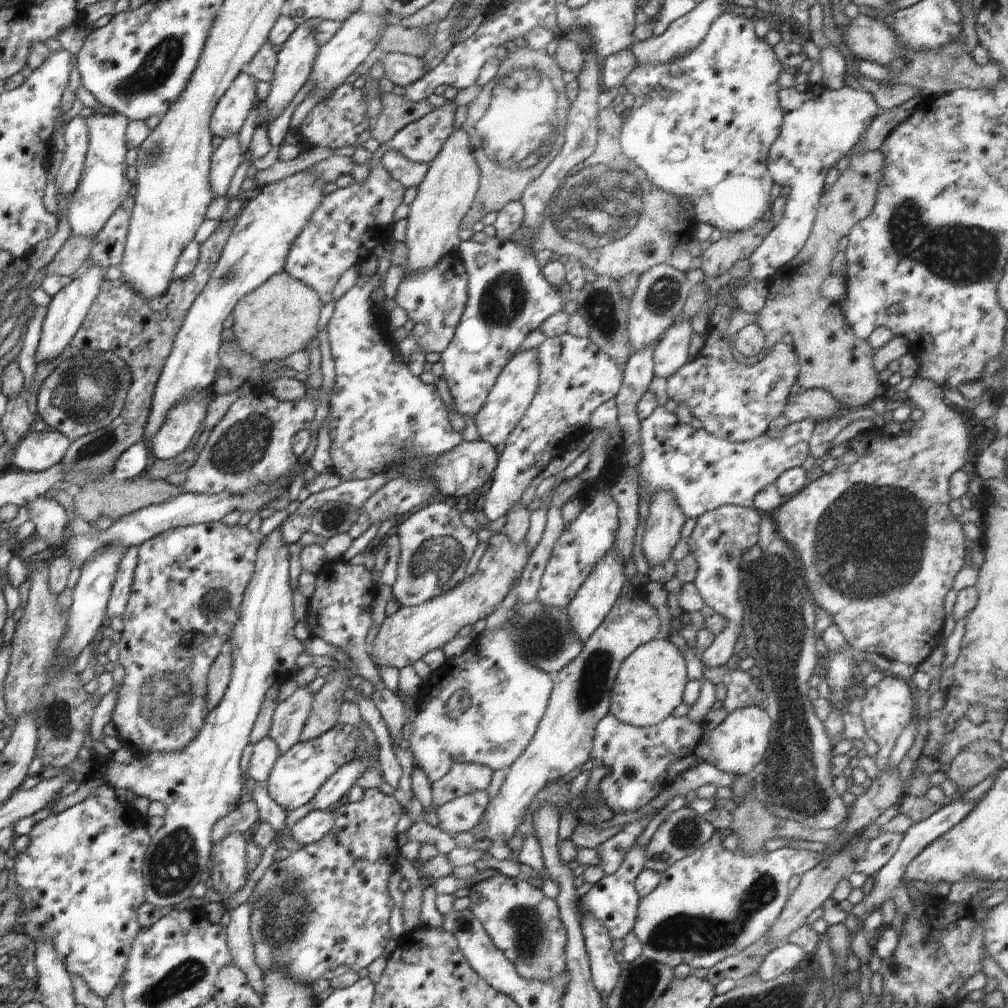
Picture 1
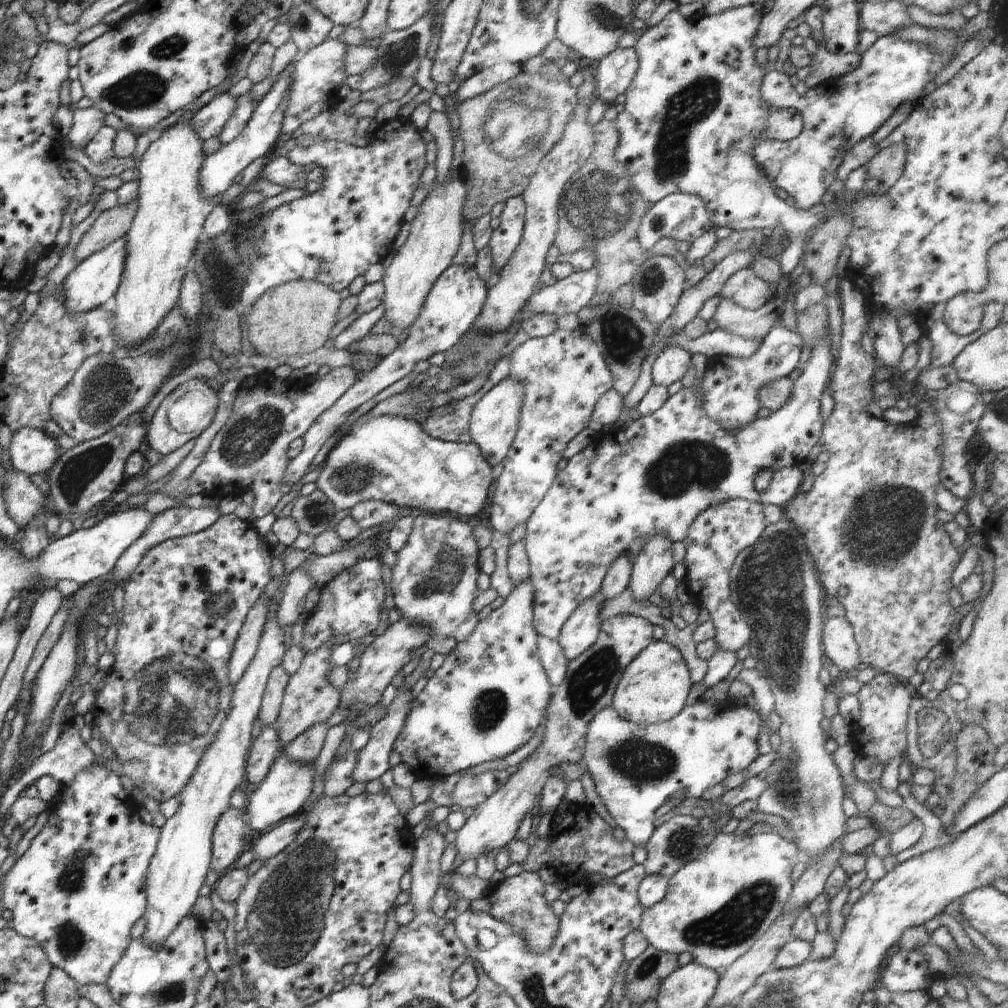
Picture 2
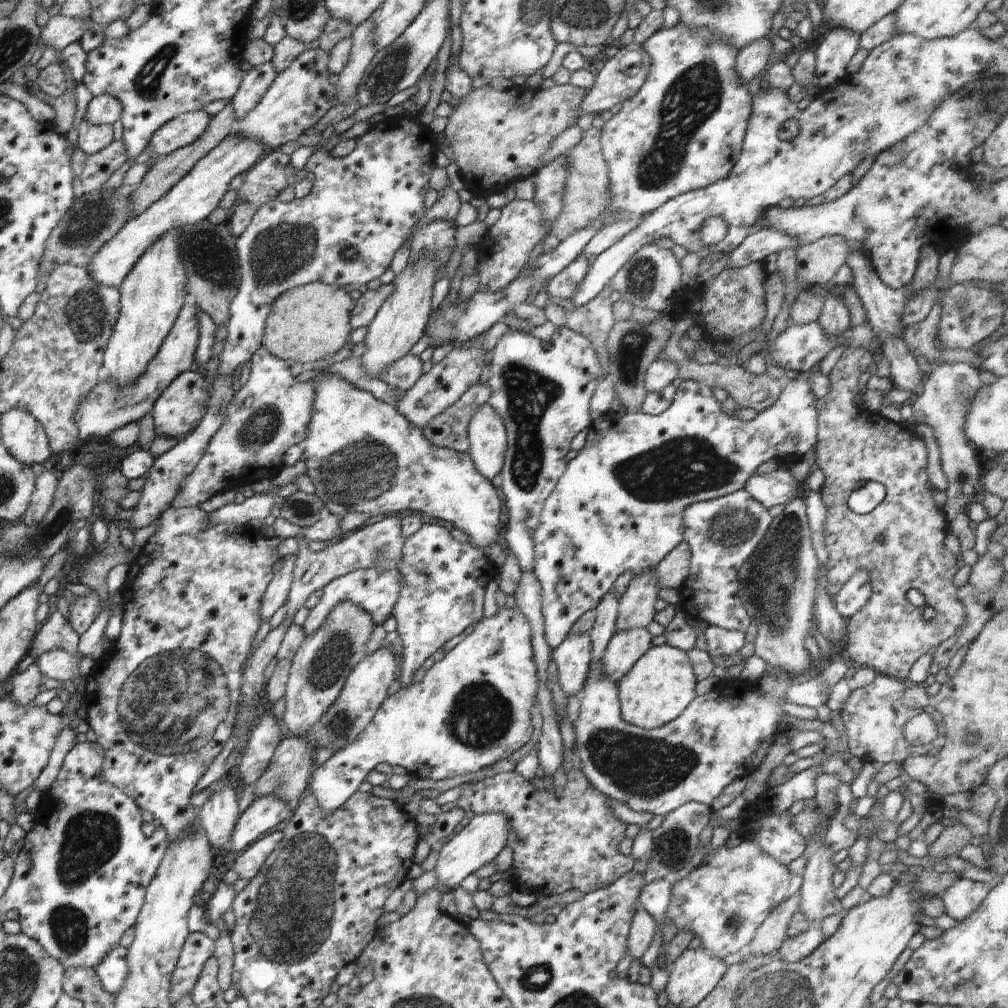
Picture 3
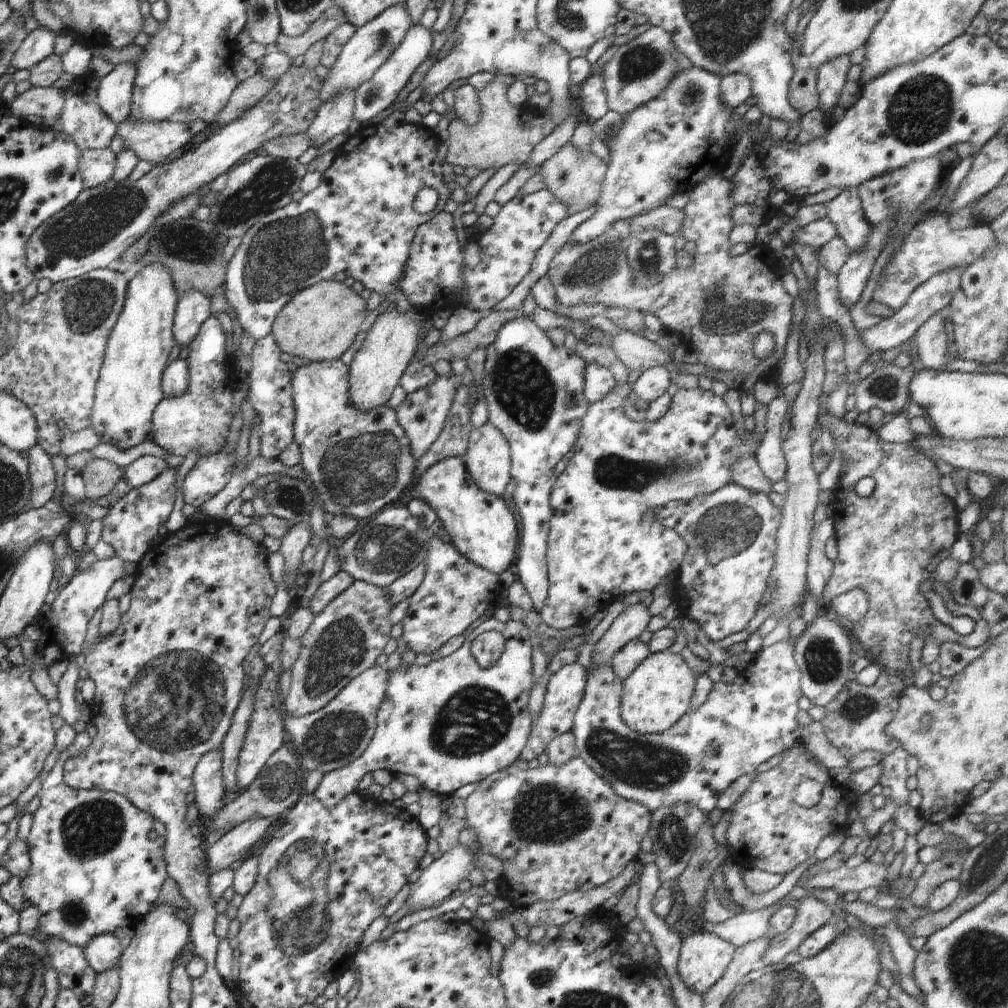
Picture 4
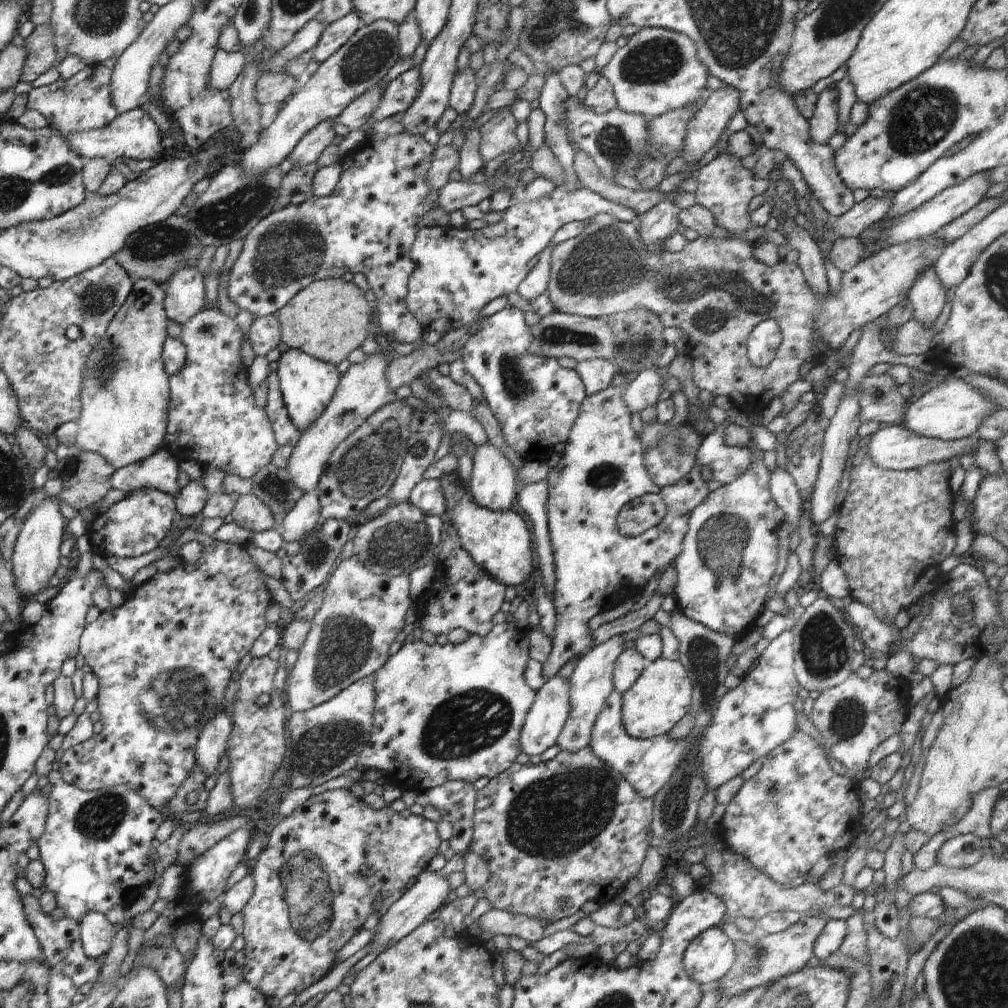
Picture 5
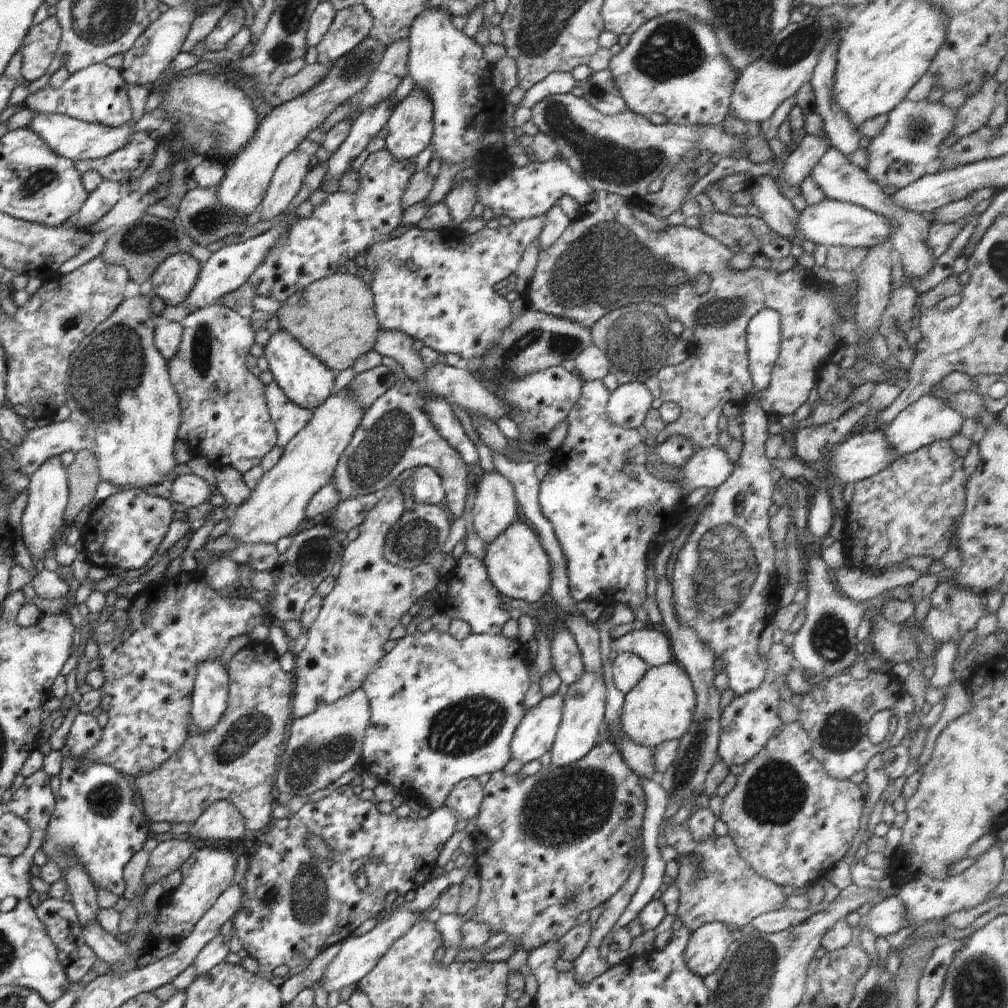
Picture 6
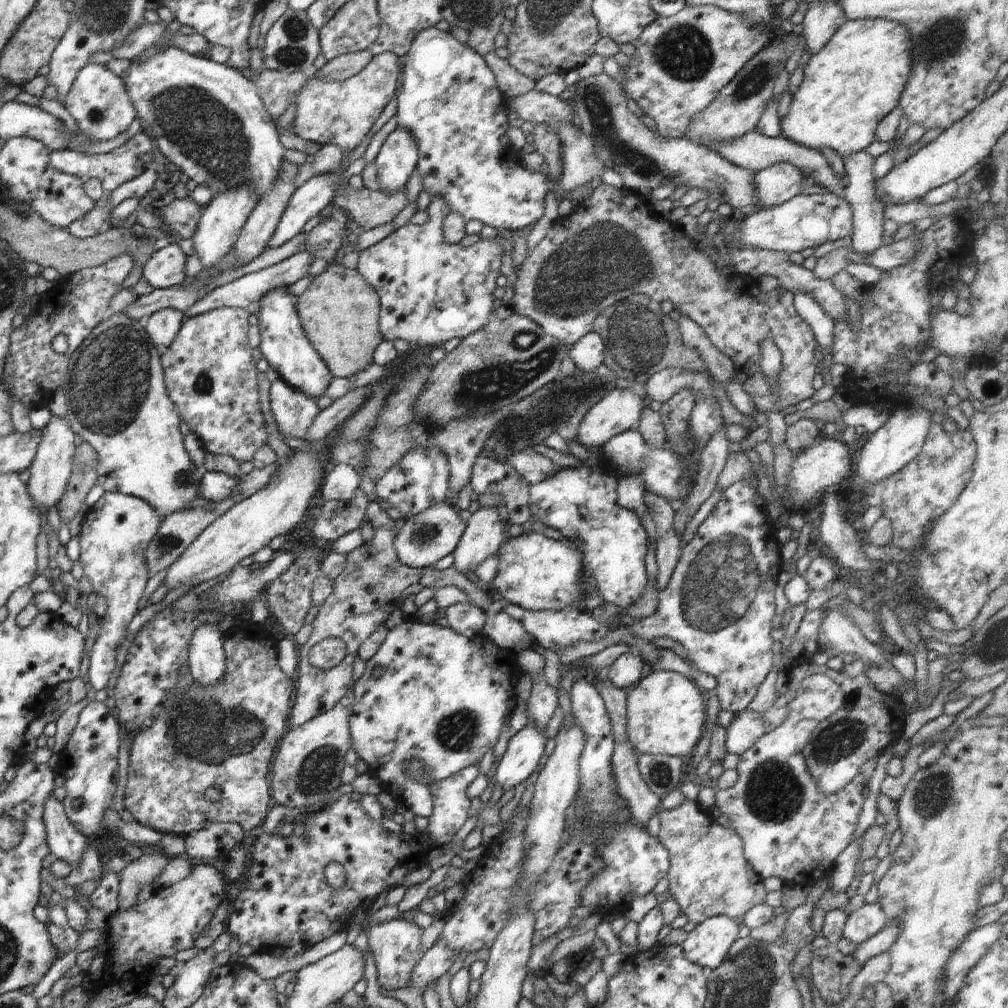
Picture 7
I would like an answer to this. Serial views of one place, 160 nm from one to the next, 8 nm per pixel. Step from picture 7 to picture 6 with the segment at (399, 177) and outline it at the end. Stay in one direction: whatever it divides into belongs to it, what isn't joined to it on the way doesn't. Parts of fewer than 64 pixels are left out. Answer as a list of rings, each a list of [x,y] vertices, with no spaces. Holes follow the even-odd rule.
[[[414,87],[393,108],[386,126],[388,152],[396,160],[415,158],[432,143],[433,102],[429,94]]]

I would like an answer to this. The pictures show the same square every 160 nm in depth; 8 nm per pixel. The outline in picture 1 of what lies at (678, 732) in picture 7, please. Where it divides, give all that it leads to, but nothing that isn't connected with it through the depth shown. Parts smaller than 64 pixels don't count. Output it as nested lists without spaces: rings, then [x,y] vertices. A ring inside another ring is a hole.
[[[652,639],[629,654],[620,665],[612,686],[609,712],[620,722],[635,727],[660,724],[683,702],[688,681],[684,653],[668,639]]]

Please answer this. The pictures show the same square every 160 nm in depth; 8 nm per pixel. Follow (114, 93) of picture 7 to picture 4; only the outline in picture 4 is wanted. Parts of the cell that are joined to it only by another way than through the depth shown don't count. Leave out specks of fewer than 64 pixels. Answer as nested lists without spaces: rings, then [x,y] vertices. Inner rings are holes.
[[[86,72],[77,76],[72,86],[63,90],[65,103],[59,118],[60,132],[67,134],[79,149],[108,148],[110,141],[117,133],[117,124],[112,122],[97,105],[96,95],[100,79],[94,74]]]

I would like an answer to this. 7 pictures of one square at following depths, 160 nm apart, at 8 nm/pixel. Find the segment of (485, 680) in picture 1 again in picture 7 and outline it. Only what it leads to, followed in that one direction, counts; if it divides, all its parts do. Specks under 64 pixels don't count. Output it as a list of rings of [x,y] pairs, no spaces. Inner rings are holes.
[[[409,609],[404,622],[388,631],[376,654],[365,664],[364,672],[353,689],[355,699],[349,726],[352,746],[359,758],[366,761],[369,771],[379,778],[383,790],[406,807],[411,818],[428,818],[433,811],[430,784],[476,765],[498,742],[504,730],[508,699],[514,695],[515,681],[522,675],[518,672],[517,653],[500,648],[482,634],[466,638],[450,627],[426,624],[414,617]],[[377,666],[384,666],[386,673],[374,679],[371,674]],[[409,758],[420,761],[423,771],[428,774],[426,780],[420,782],[404,775],[404,762]]]

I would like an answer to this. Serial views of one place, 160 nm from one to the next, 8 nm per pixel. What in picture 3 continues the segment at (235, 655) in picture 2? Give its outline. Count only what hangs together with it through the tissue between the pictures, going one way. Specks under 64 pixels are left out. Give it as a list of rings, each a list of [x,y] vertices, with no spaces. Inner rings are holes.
[[[288,555],[283,562],[282,568],[275,572],[274,578],[270,581],[266,592],[261,600],[259,617],[262,622],[270,620],[276,610],[282,606],[286,600],[293,583],[296,555]]]

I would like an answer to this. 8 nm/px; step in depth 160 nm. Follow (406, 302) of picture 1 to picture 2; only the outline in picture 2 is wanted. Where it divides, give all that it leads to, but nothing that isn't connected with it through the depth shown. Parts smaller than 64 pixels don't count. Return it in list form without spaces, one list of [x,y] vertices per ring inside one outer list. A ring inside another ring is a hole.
[[[452,263],[433,282],[428,296],[424,299],[424,304],[420,309],[415,324],[409,328],[406,336],[400,340],[398,347],[386,355],[367,375],[356,381],[328,410],[325,410],[317,421],[307,430],[303,436],[304,444],[300,454],[289,461],[283,482],[280,486],[292,486],[298,483],[306,472],[308,466],[312,464],[314,456],[320,452],[324,442],[328,440],[339,428],[350,418],[350,414],[364,402],[368,402],[374,395],[388,388],[392,383],[402,380],[408,376],[418,362],[429,359],[433,354],[446,353],[456,342],[461,340],[461,336],[471,329],[476,318],[488,296],[484,282],[478,276],[478,270],[474,266],[464,266]]]

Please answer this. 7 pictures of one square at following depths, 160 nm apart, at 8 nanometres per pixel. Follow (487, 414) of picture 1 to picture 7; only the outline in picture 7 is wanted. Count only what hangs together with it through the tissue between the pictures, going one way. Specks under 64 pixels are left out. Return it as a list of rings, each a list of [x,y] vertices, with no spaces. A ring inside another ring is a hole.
[[[479,506],[472,512],[453,552],[453,565],[458,572],[474,570],[485,558],[497,554],[505,537],[506,521],[502,508]]]

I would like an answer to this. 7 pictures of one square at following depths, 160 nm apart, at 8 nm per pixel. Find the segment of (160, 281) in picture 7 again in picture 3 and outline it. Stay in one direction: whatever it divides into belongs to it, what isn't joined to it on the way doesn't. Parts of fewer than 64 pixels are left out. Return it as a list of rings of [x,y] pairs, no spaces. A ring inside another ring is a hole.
[[[191,300],[186,302],[161,347],[137,381],[117,385],[105,375],[84,396],[83,401],[79,402],[73,414],[73,421],[79,430],[78,444],[88,442],[92,436],[106,439],[111,432],[131,422],[140,421],[146,414],[150,414],[158,397],[180,374],[194,368],[195,352],[199,341],[199,320],[195,315],[195,308],[196,305]]]

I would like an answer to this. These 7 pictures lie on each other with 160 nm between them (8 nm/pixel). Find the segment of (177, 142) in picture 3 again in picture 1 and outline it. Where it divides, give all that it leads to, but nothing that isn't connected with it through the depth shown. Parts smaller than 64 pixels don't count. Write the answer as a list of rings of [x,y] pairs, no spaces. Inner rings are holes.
[[[244,72],[234,79],[230,88],[224,93],[213,110],[210,119],[210,128],[213,135],[225,139],[239,134],[246,117],[255,108],[257,82],[251,74]]]

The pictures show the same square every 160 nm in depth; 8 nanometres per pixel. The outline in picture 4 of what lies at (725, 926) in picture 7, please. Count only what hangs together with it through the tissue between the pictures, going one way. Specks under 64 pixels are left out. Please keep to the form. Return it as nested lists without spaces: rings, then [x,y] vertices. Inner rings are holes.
[[[686,933],[681,946],[677,973],[695,993],[703,995],[724,976],[736,947],[712,933]]]

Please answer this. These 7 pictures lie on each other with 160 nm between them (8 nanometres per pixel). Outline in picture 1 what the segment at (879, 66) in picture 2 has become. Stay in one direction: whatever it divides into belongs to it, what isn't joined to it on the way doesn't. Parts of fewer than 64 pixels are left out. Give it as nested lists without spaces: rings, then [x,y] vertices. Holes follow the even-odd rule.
[[[856,84],[844,85],[837,91],[831,91],[820,85],[808,88],[805,92],[799,92],[794,87],[789,89],[781,88],[779,90],[779,105],[783,110],[783,123],[781,124],[779,135],[769,150],[767,167],[774,182],[777,182],[782,187],[790,186],[791,190],[783,218],[770,231],[770,234],[763,238],[762,244],[751,254],[749,258],[751,264],[749,273],[745,277],[738,279],[740,283],[757,280],[766,282],[771,274],[774,274],[781,266],[787,265],[802,250],[817,217],[817,204],[824,190],[824,179],[828,170],[834,167],[851,148],[854,148],[854,144],[859,140],[859,137],[865,133],[874,118],[881,112],[872,93]]]

